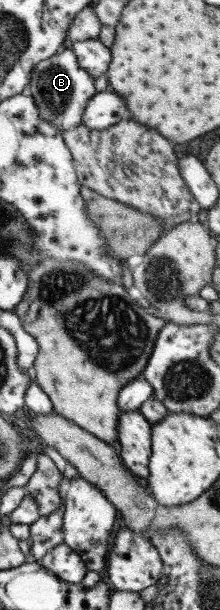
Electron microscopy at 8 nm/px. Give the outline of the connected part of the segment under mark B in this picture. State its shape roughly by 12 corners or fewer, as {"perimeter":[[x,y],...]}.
{"perimeter":[[66,44],[35,63],[25,91],[60,131],[96,92]]}

